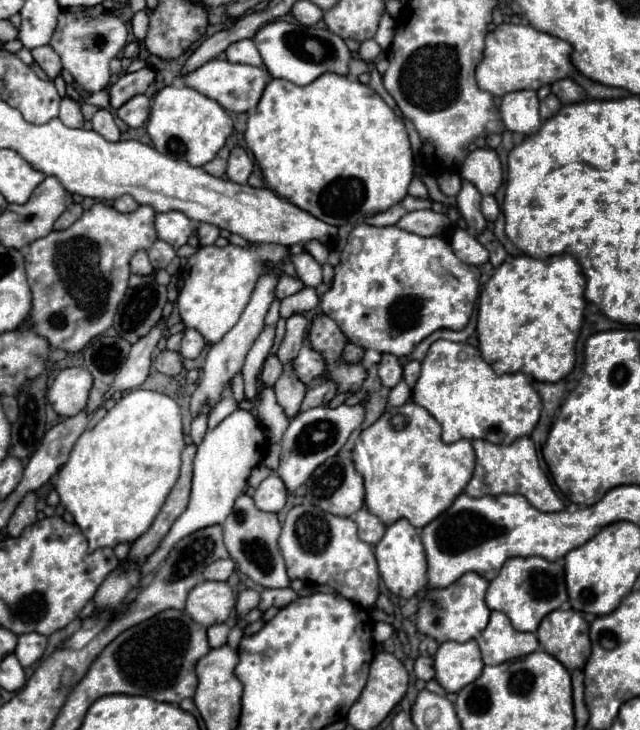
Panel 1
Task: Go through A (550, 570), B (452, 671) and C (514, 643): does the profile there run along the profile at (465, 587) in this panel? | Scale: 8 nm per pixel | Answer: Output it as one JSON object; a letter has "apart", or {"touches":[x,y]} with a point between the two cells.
{"A":{"touches":[484,598]},"B":{"touches":[458,641]},"C":{"touches":[486,625]}}

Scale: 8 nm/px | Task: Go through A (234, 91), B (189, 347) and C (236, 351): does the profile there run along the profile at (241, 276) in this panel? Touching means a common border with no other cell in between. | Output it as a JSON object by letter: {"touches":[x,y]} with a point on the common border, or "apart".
{"A":"apart","B":{"touches":[199,332]},"C":{"touches":[242,311]}}

